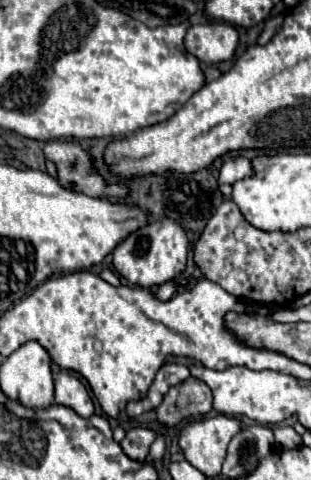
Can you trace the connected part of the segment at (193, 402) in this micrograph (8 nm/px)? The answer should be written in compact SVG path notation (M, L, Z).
M189 376L185 382L173 386L161 406L157 406L155 416L157 422L167 426L167 428L175 428L177 424L181 424L183 420L191 418L191 416L203 416L211 412L211 390L205 382Z

